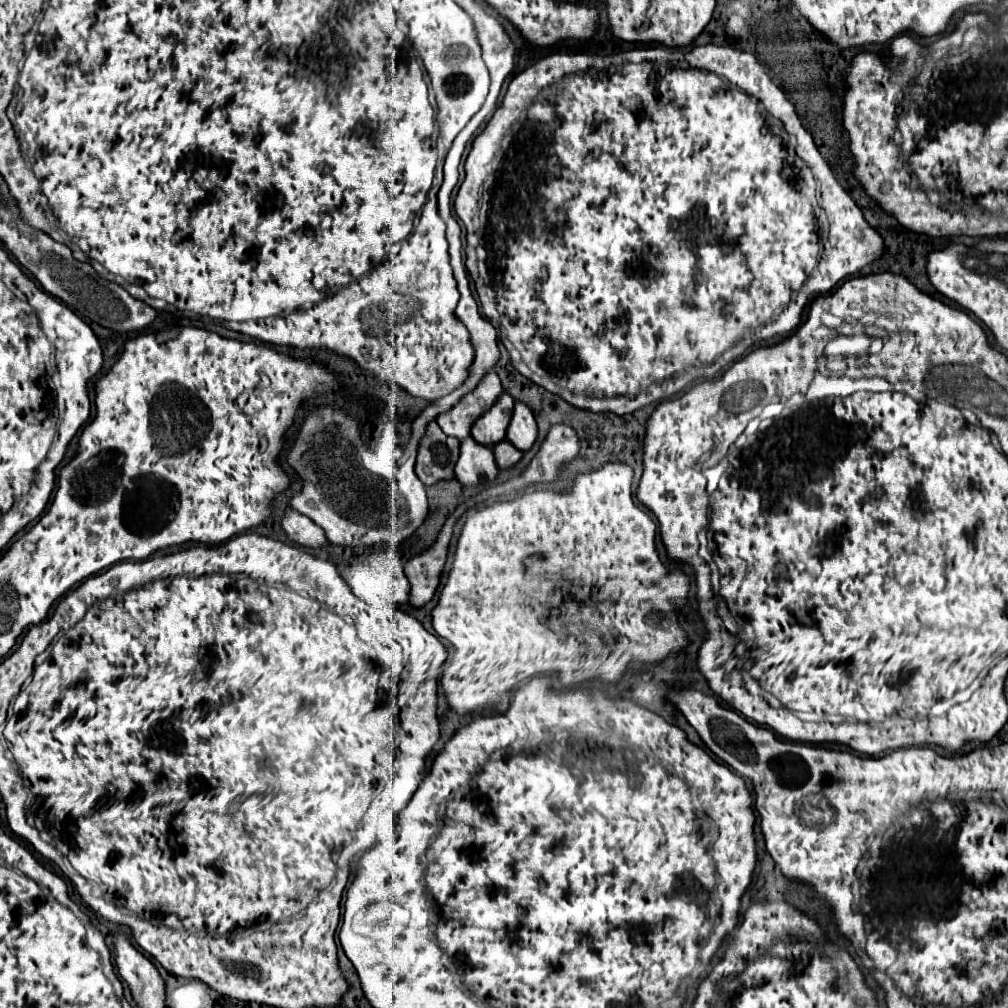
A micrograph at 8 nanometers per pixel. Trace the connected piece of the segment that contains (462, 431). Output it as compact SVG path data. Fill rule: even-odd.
M491 372L453 410L441 414L437 418L437 424L447 436L455 436L459 440L467 438L471 436L471 426L475 424L475 418L479 418L479 414L485 414L495 404L495 398L499 398L499 394L503 394L501 380L497 374Z

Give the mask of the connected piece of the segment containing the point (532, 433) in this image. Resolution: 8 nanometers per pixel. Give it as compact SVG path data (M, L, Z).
M515 402L513 418L507 430L507 440L521 452L531 450L531 446L537 440L537 422L533 418L533 412L523 402Z

